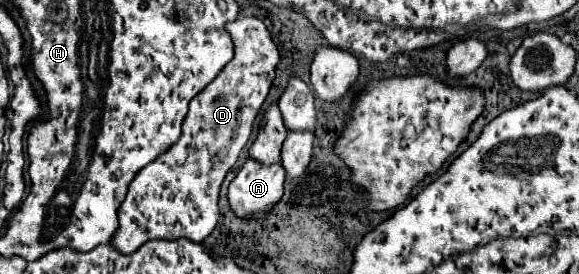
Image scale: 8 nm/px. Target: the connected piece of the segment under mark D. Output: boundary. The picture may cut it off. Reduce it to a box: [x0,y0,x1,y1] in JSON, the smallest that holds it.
[110,16,280,254]

